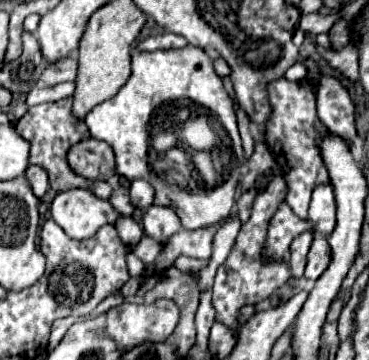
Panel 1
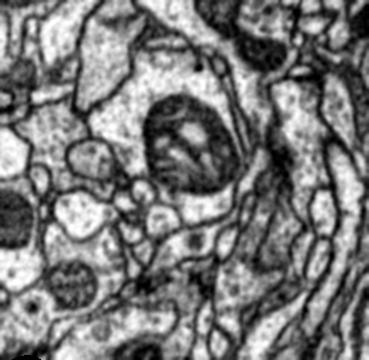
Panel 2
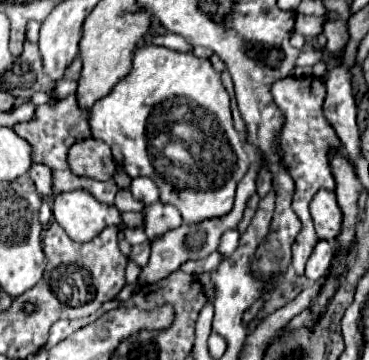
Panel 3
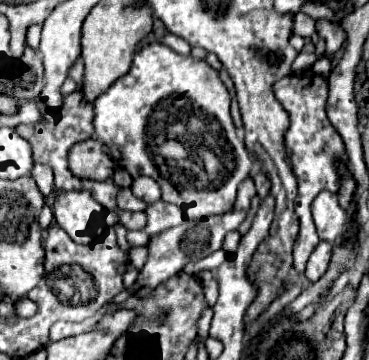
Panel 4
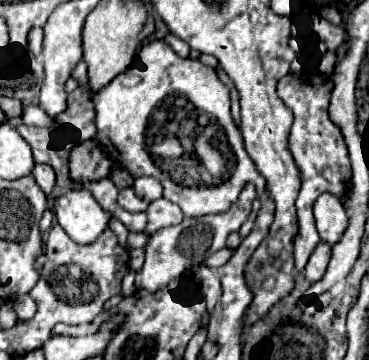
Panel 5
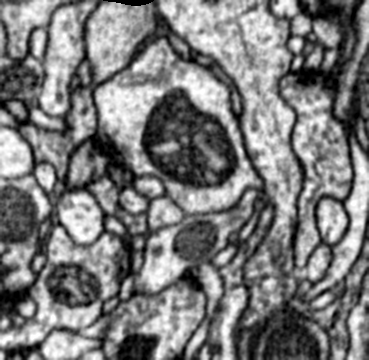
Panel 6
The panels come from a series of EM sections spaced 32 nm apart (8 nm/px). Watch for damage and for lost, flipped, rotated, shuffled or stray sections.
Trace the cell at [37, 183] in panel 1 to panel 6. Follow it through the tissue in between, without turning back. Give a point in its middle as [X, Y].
[45, 174]

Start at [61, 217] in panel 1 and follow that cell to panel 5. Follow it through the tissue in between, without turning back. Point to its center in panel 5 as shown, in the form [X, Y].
[79, 213]

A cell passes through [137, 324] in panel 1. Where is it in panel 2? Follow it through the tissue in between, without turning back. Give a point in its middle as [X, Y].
[90, 350]

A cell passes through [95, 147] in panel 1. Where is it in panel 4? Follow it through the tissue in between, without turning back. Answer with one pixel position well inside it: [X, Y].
[89, 160]

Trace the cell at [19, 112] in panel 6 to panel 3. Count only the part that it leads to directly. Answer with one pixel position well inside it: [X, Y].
[2, 102]

